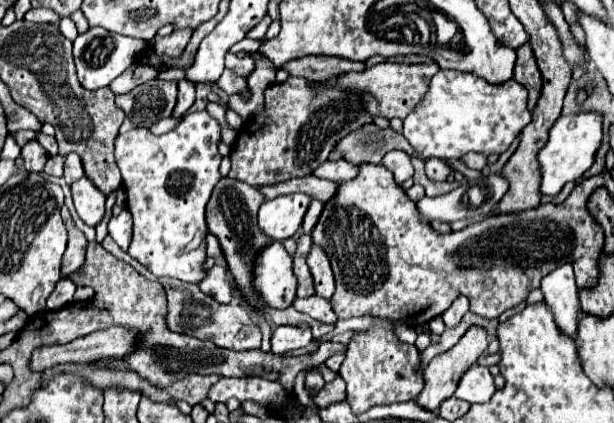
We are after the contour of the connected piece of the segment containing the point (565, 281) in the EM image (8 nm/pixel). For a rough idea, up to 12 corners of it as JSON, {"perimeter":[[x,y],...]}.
{"perimeter":[[572,265],[542,279],[544,301],[556,325],[574,335],[580,305]]}

